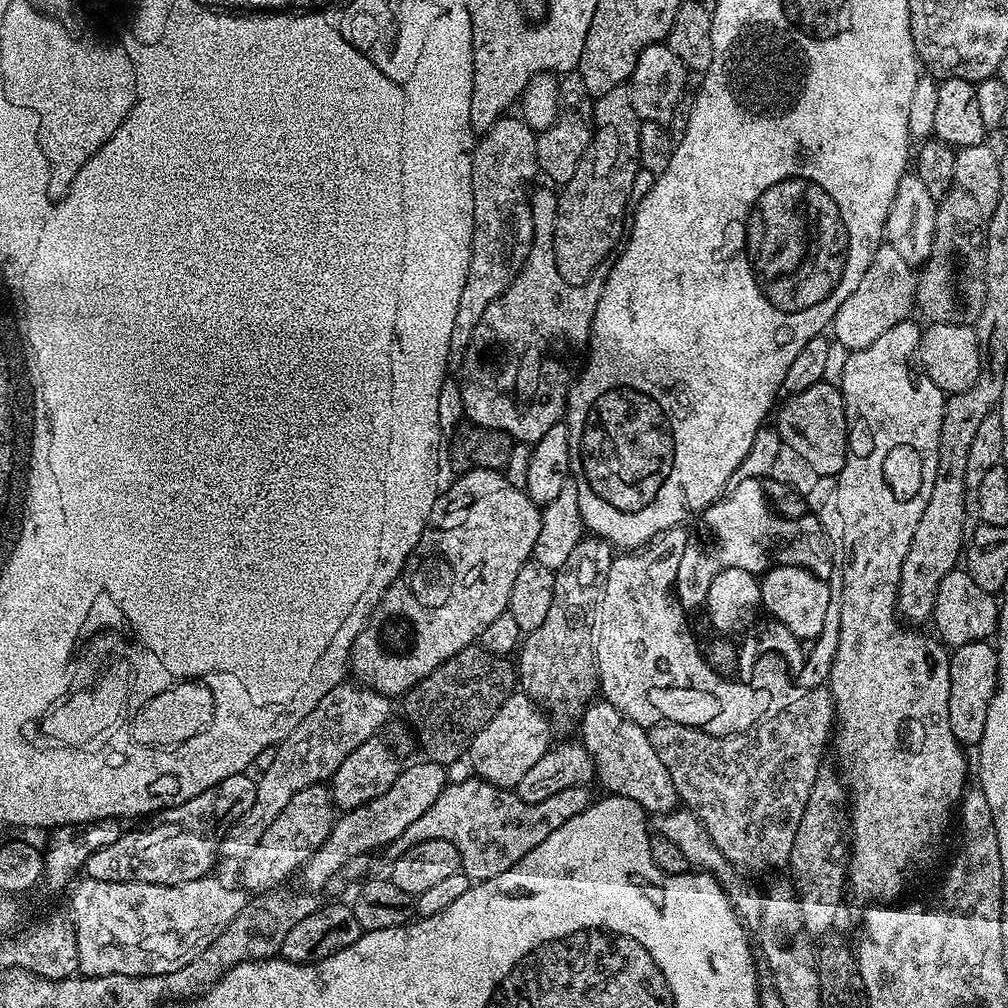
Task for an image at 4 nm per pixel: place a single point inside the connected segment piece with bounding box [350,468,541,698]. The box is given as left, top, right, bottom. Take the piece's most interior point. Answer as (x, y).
(481, 531)

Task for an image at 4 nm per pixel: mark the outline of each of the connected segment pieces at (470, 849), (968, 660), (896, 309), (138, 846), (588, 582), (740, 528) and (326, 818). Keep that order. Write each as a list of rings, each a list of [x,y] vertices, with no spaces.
[[[479,778],[471,779],[461,784],[445,784],[442,794],[438,794],[438,802],[434,802],[434,806],[430,806],[430,810],[426,810],[418,822],[406,826],[400,839],[388,845],[387,855],[395,858],[418,842],[445,840],[454,846],[454,850],[458,850],[460,871],[469,881],[498,878],[498,874],[510,870],[510,866],[526,858],[526,854],[530,854],[538,842],[546,842],[546,838],[550,838],[550,834],[554,834],[562,822],[570,822],[574,814],[582,814],[582,810],[586,810],[594,799],[593,793],[588,793],[589,789],[579,784],[553,794],[546,798],[546,802],[531,804],[522,802],[515,791],[496,788]]]
[[[988,640],[970,642],[955,649],[949,655],[950,662],[950,730],[962,746],[979,745],[986,730],[986,710],[990,710],[990,698],[994,698],[998,686],[998,654],[995,643]]]
[[[880,247],[866,274],[862,274],[862,282],[858,282],[854,294],[850,294],[850,298],[846,298],[842,306],[838,306],[838,314],[834,314],[830,325],[831,335],[849,350],[870,346],[870,342],[874,342],[874,338],[882,338],[882,334],[886,334],[890,326],[898,326],[898,322],[913,315],[916,281],[913,265],[905,262],[898,250]]]
[[[239,772],[230,778],[222,778],[218,786],[210,786],[210,790],[171,809],[172,824],[160,824],[145,832],[125,831],[118,842],[110,842],[110,846],[102,846],[102,850],[90,854],[86,865],[87,879],[174,886],[209,875],[213,871],[212,863],[218,860],[225,834],[244,817],[250,806],[254,806],[256,780],[250,777]]]
[[[585,535],[566,557],[566,562],[555,569],[554,598],[542,626],[527,633],[518,649],[519,687],[544,709],[557,733],[577,731],[584,711],[600,687],[600,675],[596,673],[594,613],[613,559],[611,544],[598,536]]]
[[[757,478],[736,480],[720,499],[704,509],[702,519],[708,523],[720,547],[719,563],[723,567],[762,574],[773,563],[784,564],[802,567],[818,578],[831,579],[832,552],[821,522],[810,512],[794,518],[776,512],[768,501],[763,483]]]
[[[324,784],[306,786],[306,790],[298,790],[290,806],[286,806],[286,810],[282,810],[282,814],[278,814],[278,818],[270,822],[266,834],[258,838],[258,846],[254,846],[254,850],[250,850],[250,854],[239,865],[239,883],[252,894],[279,889],[283,885],[280,883],[290,879],[295,872],[297,875],[309,855],[317,852],[322,842],[326,842],[334,823],[332,812],[334,813],[332,794]]]

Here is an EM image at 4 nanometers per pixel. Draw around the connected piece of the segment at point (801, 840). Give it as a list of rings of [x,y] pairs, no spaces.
[[[828,766],[821,767],[816,775],[810,798],[806,798],[806,810],[802,810],[802,822],[798,822],[798,834],[794,834],[794,850],[790,850],[787,862],[787,867],[792,868],[790,880],[796,890],[798,906],[802,906],[802,922],[814,938],[833,931],[835,924],[832,923],[840,912],[840,899],[844,892],[846,896],[850,855],[850,816],[846,805],[850,796],[845,781],[837,776]]]

